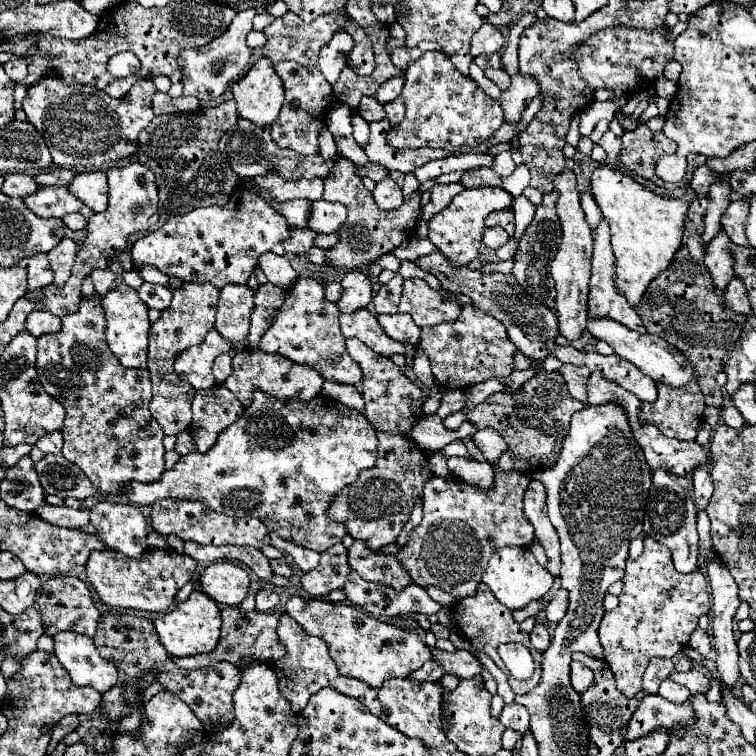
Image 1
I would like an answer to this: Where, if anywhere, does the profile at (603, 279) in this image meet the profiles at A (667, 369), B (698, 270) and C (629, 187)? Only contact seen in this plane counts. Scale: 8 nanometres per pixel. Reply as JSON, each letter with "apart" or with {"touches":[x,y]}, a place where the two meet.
{"A":{"touches":[619,322]},"B":{"touches":[640,319]},"C":{"touches":[613,267]}}

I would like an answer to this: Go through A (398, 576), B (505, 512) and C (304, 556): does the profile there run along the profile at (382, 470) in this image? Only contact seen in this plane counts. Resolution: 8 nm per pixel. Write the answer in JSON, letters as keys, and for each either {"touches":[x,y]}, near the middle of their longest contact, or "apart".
{"A":{"touches":[366,545]},"B":{"touches":[424,484]},"C":"apart"}

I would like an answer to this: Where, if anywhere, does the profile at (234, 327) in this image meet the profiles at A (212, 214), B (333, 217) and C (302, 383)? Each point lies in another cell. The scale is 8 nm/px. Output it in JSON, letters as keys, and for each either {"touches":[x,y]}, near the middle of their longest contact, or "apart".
{"A":{"touches":[233,283]},"B":"apart","C":{"touches":[240,350]}}

